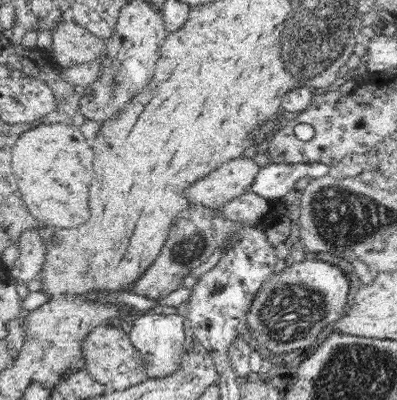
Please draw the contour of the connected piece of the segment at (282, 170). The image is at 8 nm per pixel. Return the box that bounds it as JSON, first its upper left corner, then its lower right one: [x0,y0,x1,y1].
[249,162,330,197]

